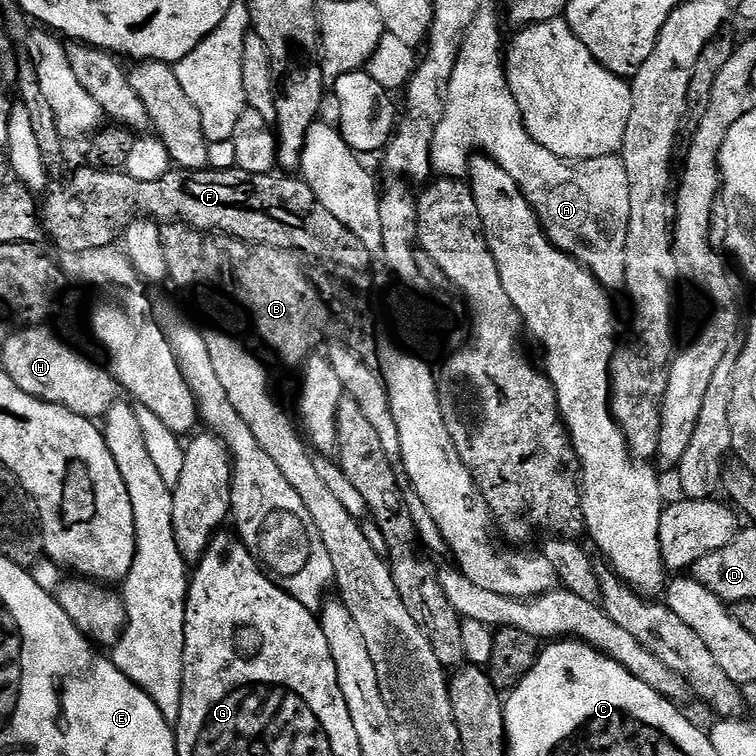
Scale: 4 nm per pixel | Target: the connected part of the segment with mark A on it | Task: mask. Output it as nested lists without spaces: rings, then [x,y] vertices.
[[[483,4],[477,11],[476,17],[469,25],[464,34],[464,40],[460,43],[460,53],[456,59],[454,66],[454,74],[448,83],[446,93],[446,105],[442,119],[448,123],[448,132],[452,128],[452,132],[456,132],[456,106],[480,106],[478,110],[478,120],[476,120],[476,130],[468,130],[468,134],[464,136],[464,140],[468,142],[477,153],[486,155],[491,158],[498,166],[502,166],[502,170],[506,170],[506,174],[510,174],[510,178],[514,178],[514,182],[518,186],[518,190],[522,190],[522,194],[530,202],[530,206],[536,211],[536,217],[540,219],[540,227],[543,235],[552,241],[552,245],[562,249],[568,256],[573,256],[582,267],[588,269],[595,276],[596,281],[605,289],[618,290],[624,288],[624,267],[626,266],[626,234],[628,233],[628,223],[630,222],[630,181],[626,179],[626,166],[619,158],[619,155],[603,156],[602,158],[590,158],[589,160],[563,160],[561,156],[550,154],[550,150],[546,150],[546,146],[538,146],[538,142],[534,142],[534,138],[526,130],[524,119],[522,118],[522,110],[518,110],[518,102],[514,98],[514,94],[508,85],[508,74],[506,71],[506,60],[502,55],[502,44],[500,48],[500,24],[496,21],[496,10],[489,4]]]

